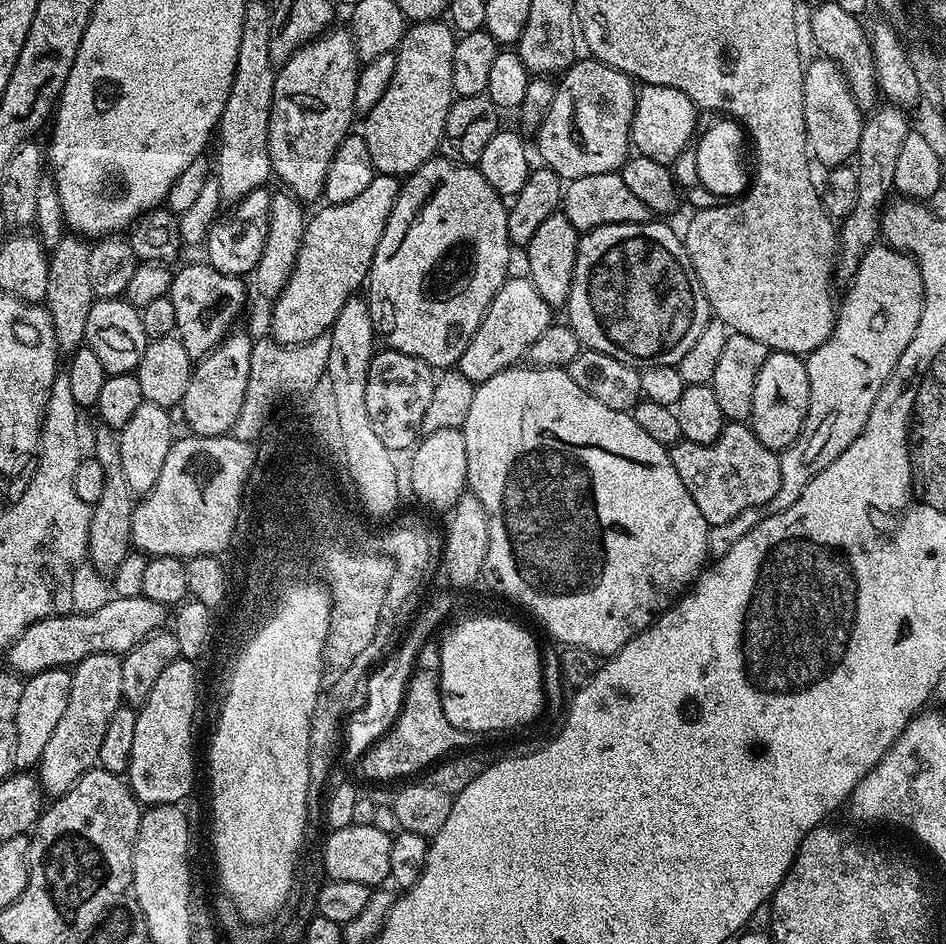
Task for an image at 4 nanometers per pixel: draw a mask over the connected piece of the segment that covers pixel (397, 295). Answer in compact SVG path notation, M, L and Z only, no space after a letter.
M433 158L426 161L418 171L412 173L401 183L400 193L394 202L394 210L390 210L390 218L386 222L386 230L382 230L382 238L378 242L378 250L372 259L372 269L368 272L366 281L366 299L368 309L372 315L372 327L375 335L385 340L387 347L394 352L410 354L422 362L426 362L434 370L448 370L459 365L462 350L470 346L470 338L474 338L474 330L482 322L494 294L509 279L508 259L514 253L513 245L508 243L508 208L505 201L482 178L482 174L475 167L467 164L453 164L450 160Z

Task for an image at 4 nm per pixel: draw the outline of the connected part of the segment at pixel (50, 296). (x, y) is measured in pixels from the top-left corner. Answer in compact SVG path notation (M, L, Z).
M65 234L48 258L46 294L42 304L54 326L54 338L61 353L71 354L84 344L86 318L90 314L94 297L90 286L89 245L75 234Z

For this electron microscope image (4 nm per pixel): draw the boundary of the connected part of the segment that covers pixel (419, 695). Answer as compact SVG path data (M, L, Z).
M416 668L409 678L404 705L396 723L369 748L368 759L359 759L358 766L368 780L396 780L399 776L412 778L415 772L423 773L449 754L467 749L464 747L468 740L469 733L450 726L450 718L446 718L446 710L442 710L440 673Z

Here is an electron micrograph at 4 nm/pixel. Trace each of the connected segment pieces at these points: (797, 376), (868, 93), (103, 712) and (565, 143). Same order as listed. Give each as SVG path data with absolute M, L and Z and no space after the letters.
M769 351L762 370L758 370L758 382L754 382L754 406L750 427L762 446L783 450L795 442L804 424L810 402L810 378L808 365L803 359L789 352Z
M834 2L820 4L812 12L808 24L812 27L812 40L821 48L823 55L832 60L844 71L846 82L856 99L856 105L861 110L872 110L877 107L878 81L876 79L876 67L874 66L874 54L872 53L872 41L869 33L864 32L861 17L854 14L846 14L842 6Z
M99 652L90 654L71 669L70 702L66 702L66 710L50 742L46 742L46 750L42 750L38 765L40 787L47 795L49 792L49 797L66 795L78 782L78 778L97 767L106 726L110 726L114 710L118 710L124 700L120 661L121 657L117 653Z
M577 59L572 67L559 77L550 114L546 114L546 122L542 122L540 129L534 134L536 148L544 159L541 161L564 182L586 178L590 174L619 172L624 167L624 161L630 156L637 91L637 85L626 73L606 66L601 60Z

